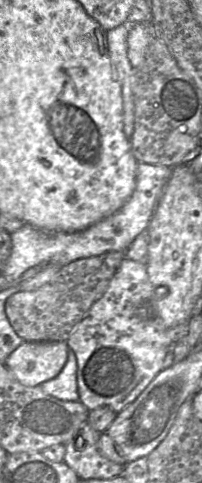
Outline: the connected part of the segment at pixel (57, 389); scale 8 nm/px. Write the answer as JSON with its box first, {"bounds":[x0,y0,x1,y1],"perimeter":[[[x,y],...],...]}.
{"bounds":[40,348,80,401],"perimeter":[[[70,348],[62,371],[55,378],[41,384],[40,387],[46,394],[62,401],[80,400],[77,388],[77,360]]]}

